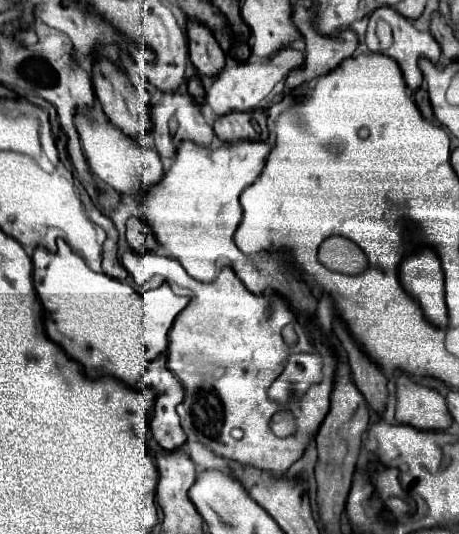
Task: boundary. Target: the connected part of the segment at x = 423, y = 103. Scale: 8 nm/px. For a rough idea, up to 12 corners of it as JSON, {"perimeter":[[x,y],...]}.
{"perimeter":[[425,88],[415,92],[415,104],[425,120],[433,120]]}

